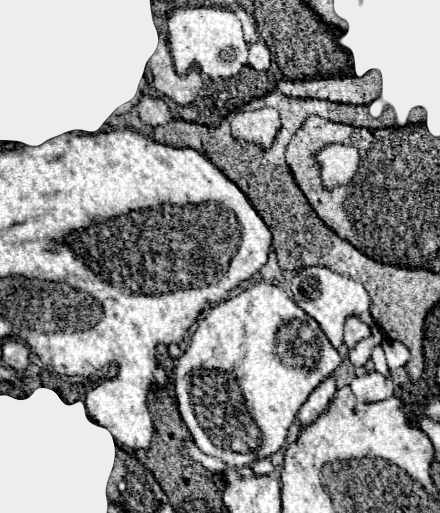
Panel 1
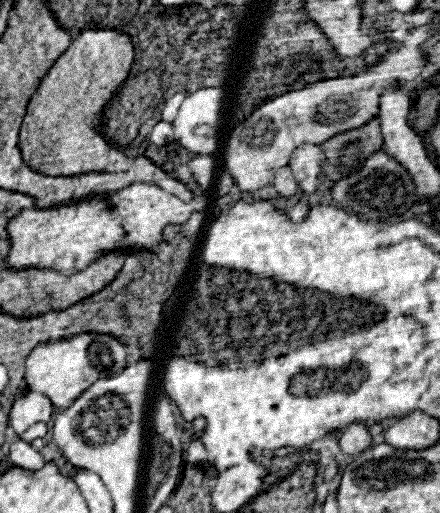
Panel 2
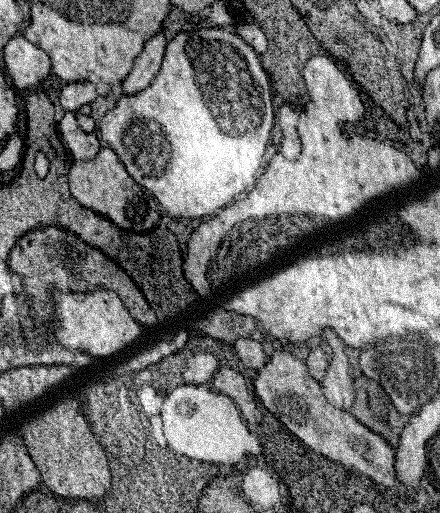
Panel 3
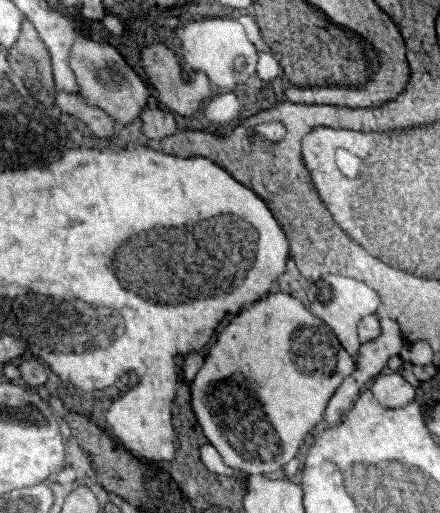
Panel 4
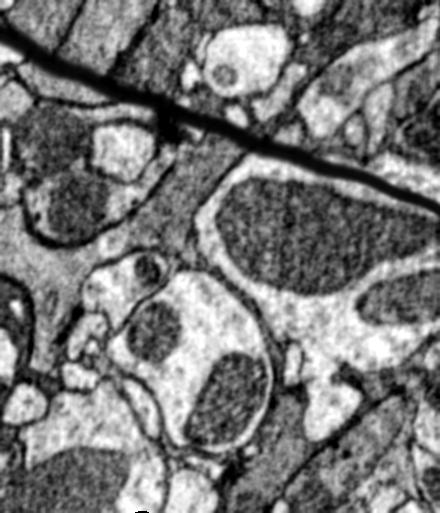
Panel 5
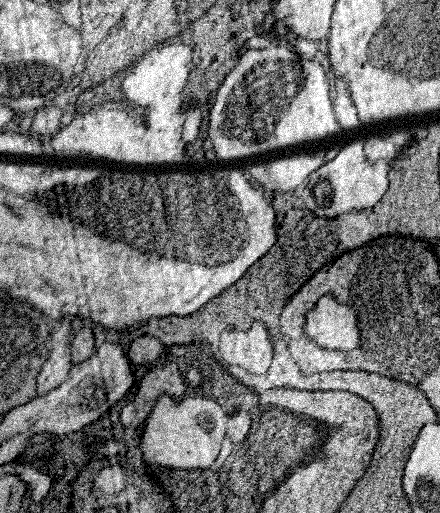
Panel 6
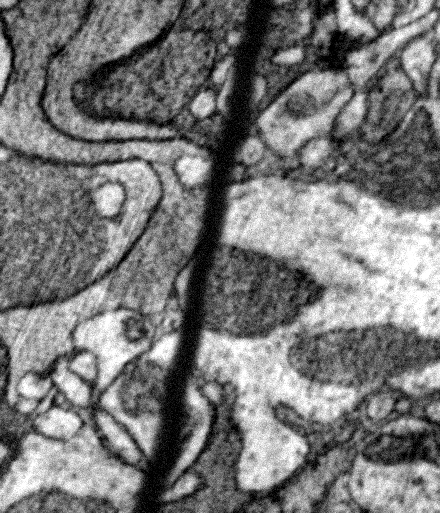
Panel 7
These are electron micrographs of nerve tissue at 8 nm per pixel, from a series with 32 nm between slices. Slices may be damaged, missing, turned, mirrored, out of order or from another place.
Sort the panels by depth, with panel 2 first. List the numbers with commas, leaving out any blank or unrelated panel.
2, 3, 5, 6, 1, 7, 4

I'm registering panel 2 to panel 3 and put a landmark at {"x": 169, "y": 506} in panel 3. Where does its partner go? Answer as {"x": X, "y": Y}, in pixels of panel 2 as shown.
{"x": 198, "y": 36}

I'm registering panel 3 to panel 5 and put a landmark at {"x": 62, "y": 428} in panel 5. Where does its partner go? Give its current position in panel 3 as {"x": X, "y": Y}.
{"x": 65, "y": 44}

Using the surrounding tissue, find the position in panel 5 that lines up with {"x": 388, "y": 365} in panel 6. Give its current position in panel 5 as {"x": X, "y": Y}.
{"x": 66, "y": 115}

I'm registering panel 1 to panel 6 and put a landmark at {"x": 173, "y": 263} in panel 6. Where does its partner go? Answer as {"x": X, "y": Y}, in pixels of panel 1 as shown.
{"x": 171, "y": 199}

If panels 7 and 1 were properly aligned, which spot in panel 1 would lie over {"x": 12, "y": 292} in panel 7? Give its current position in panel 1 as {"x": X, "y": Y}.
{"x": 425, "y": 259}

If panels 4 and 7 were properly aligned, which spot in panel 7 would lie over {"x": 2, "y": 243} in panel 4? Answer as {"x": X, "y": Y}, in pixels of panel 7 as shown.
{"x": 420, "y": 277}

